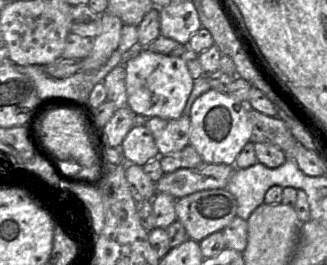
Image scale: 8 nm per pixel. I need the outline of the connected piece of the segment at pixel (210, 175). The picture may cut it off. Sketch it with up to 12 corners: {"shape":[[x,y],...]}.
{"shape":[[202,163],[181,168],[155,183],[176,199],[225,189],[234,166]]}

